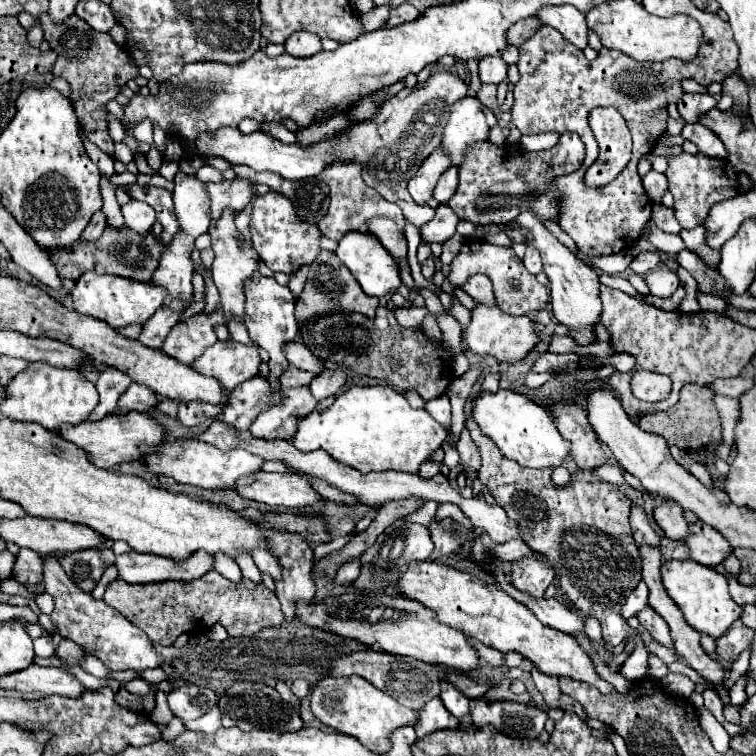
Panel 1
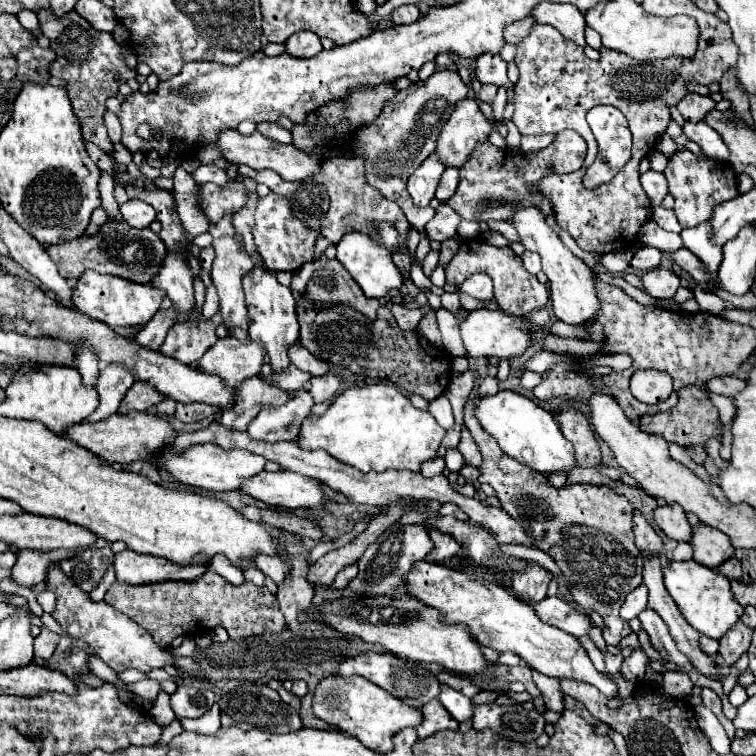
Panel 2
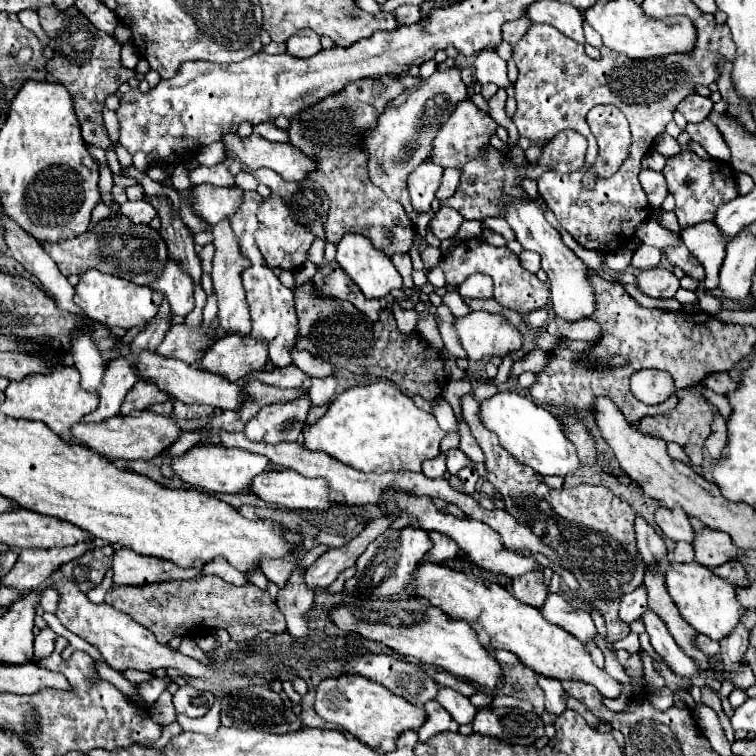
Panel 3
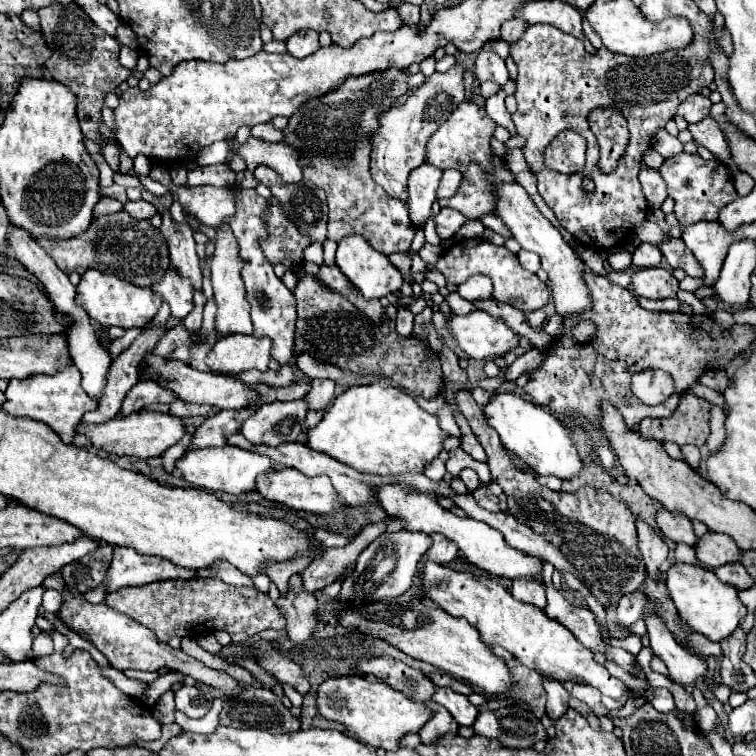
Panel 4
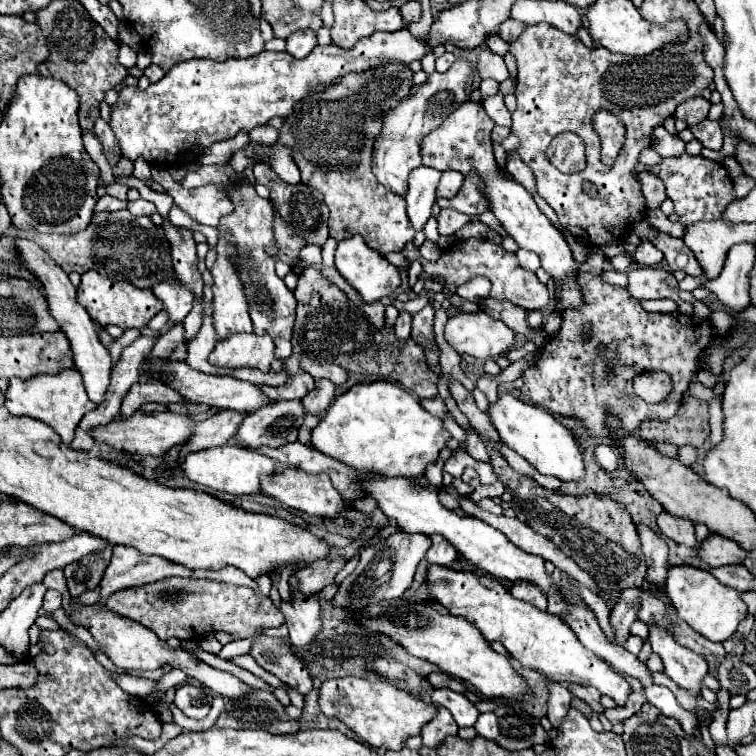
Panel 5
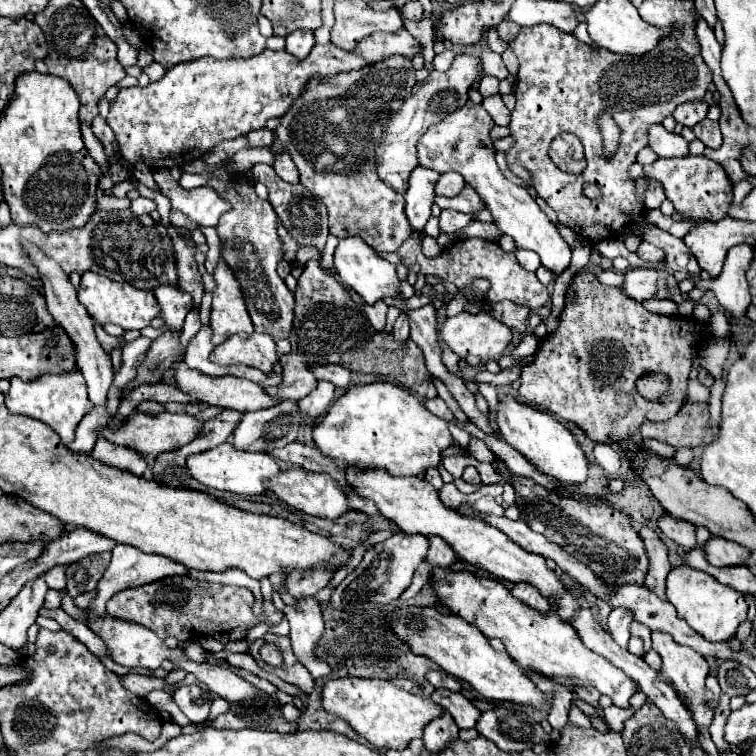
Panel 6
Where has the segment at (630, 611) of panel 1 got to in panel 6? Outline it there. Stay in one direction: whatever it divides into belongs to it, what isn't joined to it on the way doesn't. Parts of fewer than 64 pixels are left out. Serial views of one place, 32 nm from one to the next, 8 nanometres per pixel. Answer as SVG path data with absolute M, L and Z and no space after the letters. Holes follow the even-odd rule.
M614 608L608 616L608 632L614 638L614 642L622 648L628 648L630 622L632 622L632 616L628 616L628 612L624 612L622 608Z

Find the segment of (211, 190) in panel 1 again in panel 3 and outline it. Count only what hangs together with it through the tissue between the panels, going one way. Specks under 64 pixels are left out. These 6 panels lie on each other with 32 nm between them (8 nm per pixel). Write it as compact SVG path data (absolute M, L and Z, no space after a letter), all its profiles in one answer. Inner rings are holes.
M202 184L178 194L208 226L214 226L236 212L236 204L240 204L240 192L242 188L238 186L218 188L212 184Z

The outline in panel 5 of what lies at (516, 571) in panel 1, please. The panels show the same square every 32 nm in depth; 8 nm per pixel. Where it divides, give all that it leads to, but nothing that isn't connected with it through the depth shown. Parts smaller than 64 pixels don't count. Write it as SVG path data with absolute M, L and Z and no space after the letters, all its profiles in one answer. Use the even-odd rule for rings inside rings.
M514 582L512 586L512 596L518 598L518 600L524 600L532 606L536 606L538 610L546 610L546 596L542 594L542 590L536 586L536 584L530 584L530 582Z

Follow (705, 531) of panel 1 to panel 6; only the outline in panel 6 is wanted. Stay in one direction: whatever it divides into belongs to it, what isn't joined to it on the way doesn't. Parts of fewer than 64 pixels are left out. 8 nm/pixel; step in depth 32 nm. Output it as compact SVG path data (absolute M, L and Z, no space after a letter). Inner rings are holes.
M714 536L704 546L704 552L712 566L746 566L746 562L750 558L748 548L744 548L736 542L714 538Z

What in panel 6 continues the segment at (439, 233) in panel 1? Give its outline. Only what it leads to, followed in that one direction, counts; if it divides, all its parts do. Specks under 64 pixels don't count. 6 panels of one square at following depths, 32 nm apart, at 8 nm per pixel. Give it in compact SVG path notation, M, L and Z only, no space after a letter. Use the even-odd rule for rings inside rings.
M442 210L440 214L440 230L446 234L454 234L458 230L462 230L466 224L470 224L474 220L474 216L458 212L458 210Z

